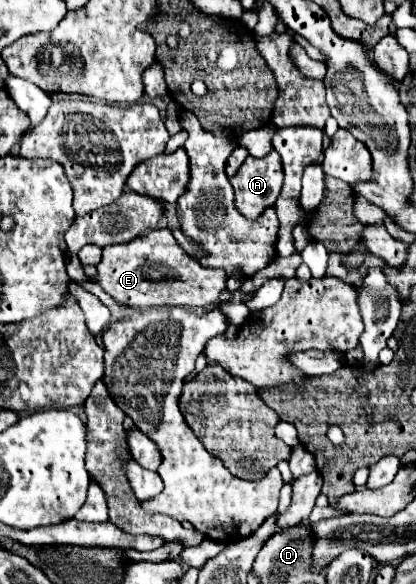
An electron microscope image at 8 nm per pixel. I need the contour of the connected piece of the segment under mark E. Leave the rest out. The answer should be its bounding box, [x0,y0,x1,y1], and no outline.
[98,229,226,307]

